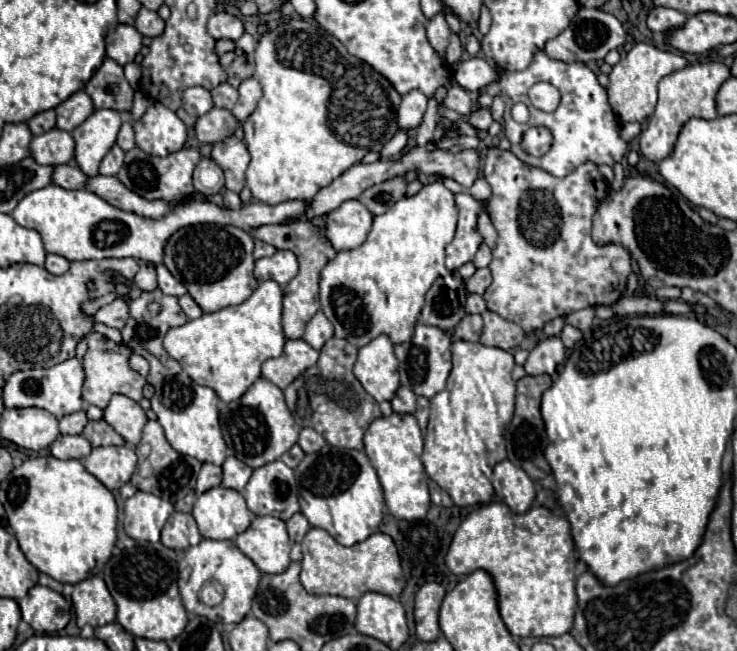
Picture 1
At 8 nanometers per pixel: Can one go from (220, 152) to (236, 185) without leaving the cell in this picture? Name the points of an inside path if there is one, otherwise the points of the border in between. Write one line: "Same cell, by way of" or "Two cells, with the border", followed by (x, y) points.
Same cell, by way of (224, 159), (239, 176)

